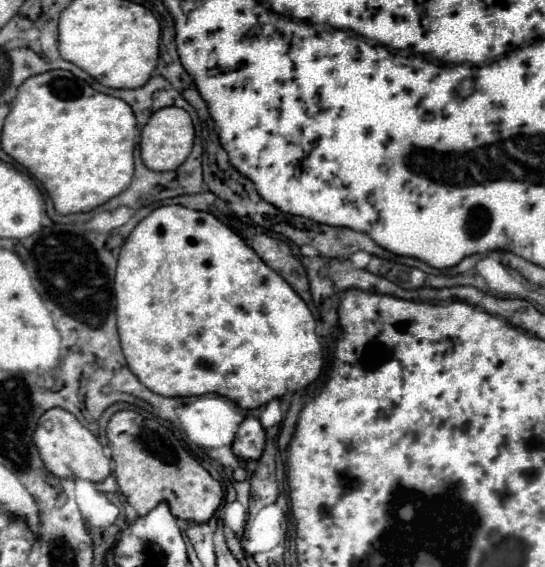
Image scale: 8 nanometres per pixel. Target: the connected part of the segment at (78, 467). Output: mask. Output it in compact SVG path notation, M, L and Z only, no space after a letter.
M52 408L48 410L36 428L34 434L34 442L38 446L38 452L42 456L44 466L60 478L80 478L80 480L88 480L88 482L104 482L110 474L112 474L112 462L110 458L104 456L102 452L102 444L98 442L98 438L84 428L76 416L72 416L70 412L62 410L62 408Z

